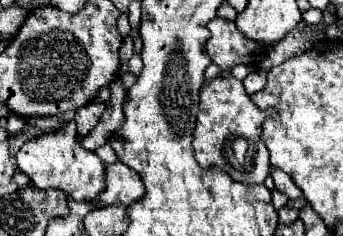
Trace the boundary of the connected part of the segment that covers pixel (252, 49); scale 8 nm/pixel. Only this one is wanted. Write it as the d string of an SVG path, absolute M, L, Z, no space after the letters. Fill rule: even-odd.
M213 18L207 28L211 36L205 50L213 64L217 64L221 70L227 72L237 64L255 66L265 58L267 46L263 42L249 42L249 38L239 32L235 22Z

